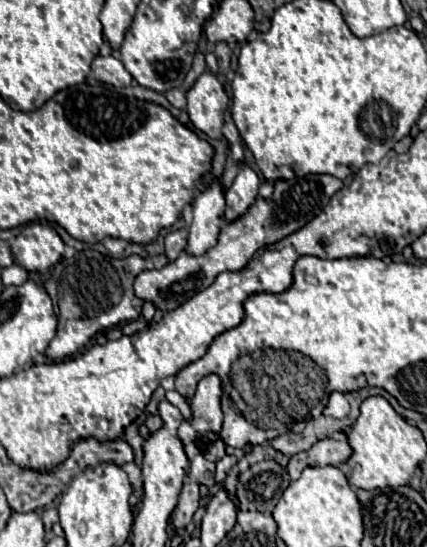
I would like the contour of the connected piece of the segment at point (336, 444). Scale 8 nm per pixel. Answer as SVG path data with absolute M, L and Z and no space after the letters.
M337 432L327 439L316 441L308 451L296 453L290 461L288 461L288 475L292 481L296 481L300 477L300 471L304 467L314 467L314 465L336 465L340 467L348 457L350 457L350 447L345 433Z

